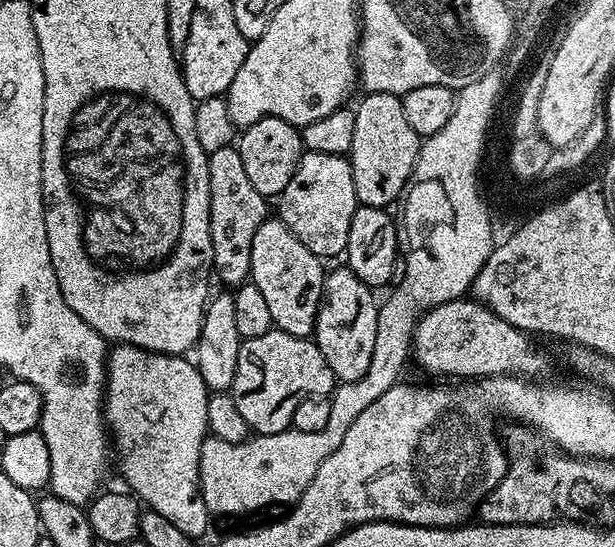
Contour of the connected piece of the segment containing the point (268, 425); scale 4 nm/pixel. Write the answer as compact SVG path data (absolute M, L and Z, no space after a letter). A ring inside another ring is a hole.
M273 329L262 333L262 337L241 342L230 403L242 413L249 432L273 435L291 428L298 401L311 395L331 396L337 383L336 374L311 338Z

